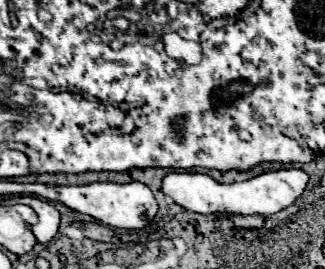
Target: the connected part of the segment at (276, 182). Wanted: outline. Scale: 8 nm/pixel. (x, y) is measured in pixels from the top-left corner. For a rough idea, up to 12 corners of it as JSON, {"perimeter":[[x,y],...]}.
{"perimeter":[[300,169],[244,183],[176,171],[162,191],[188,211],[274,215],[306,189]]}

